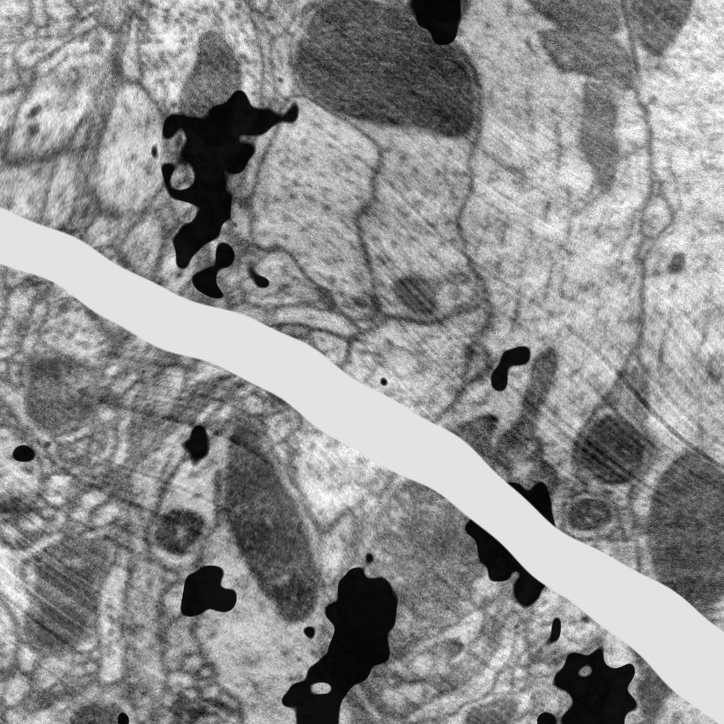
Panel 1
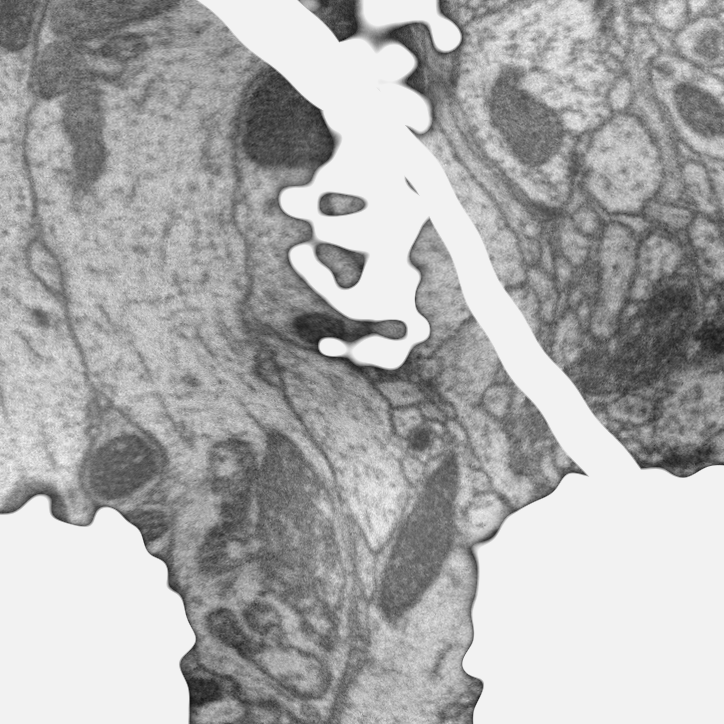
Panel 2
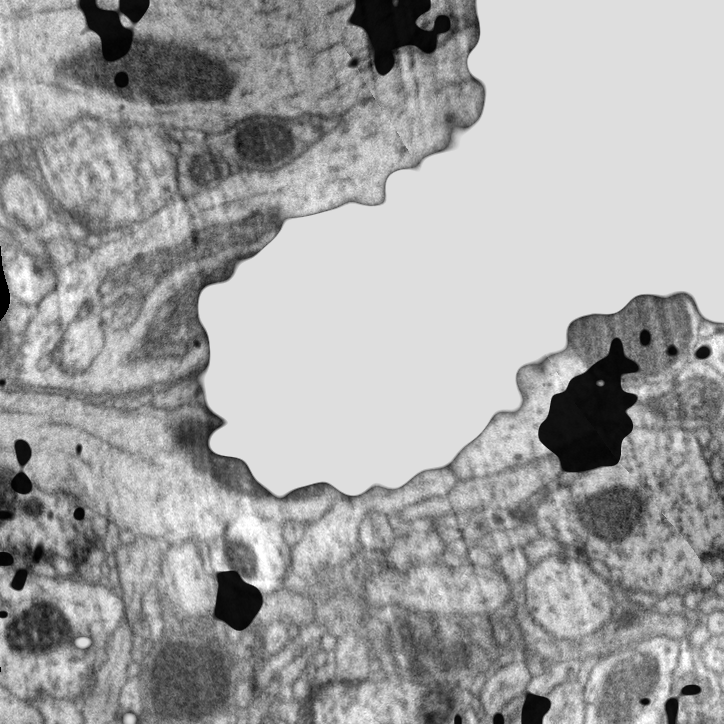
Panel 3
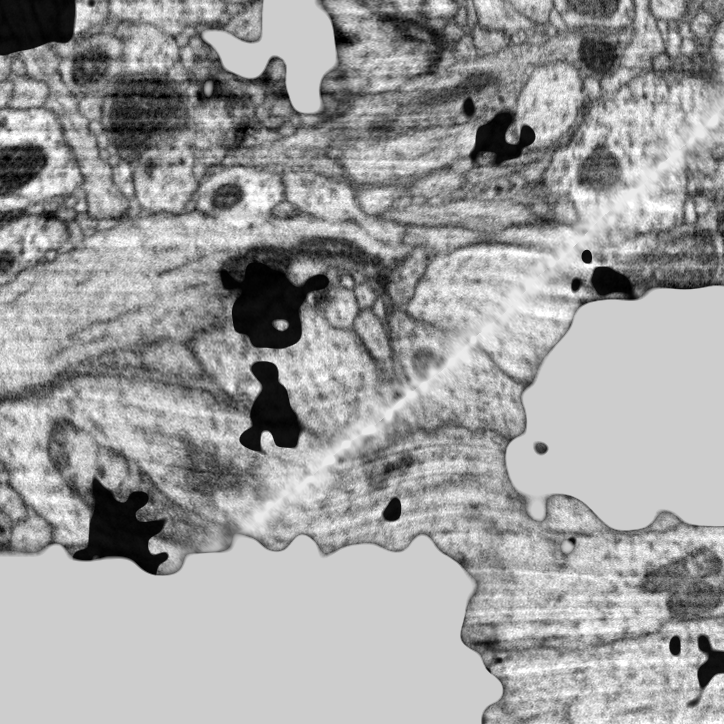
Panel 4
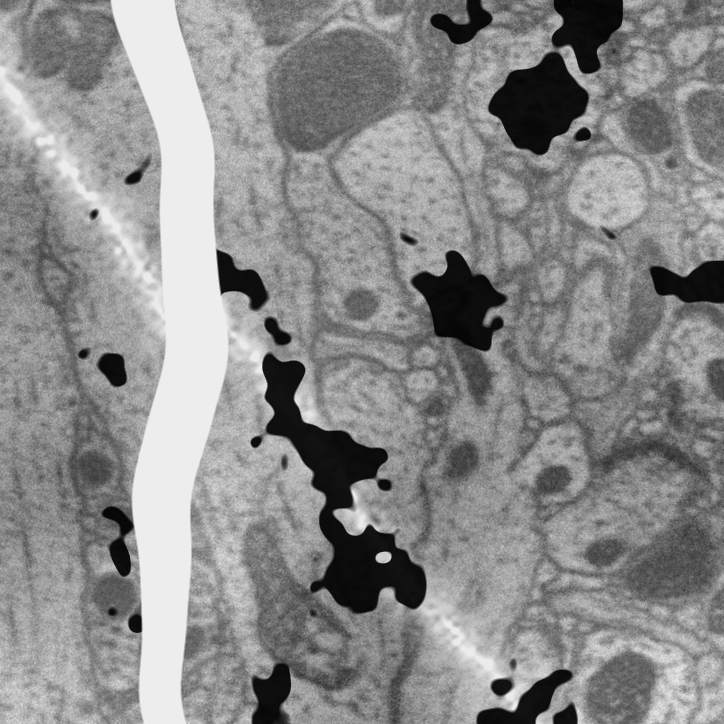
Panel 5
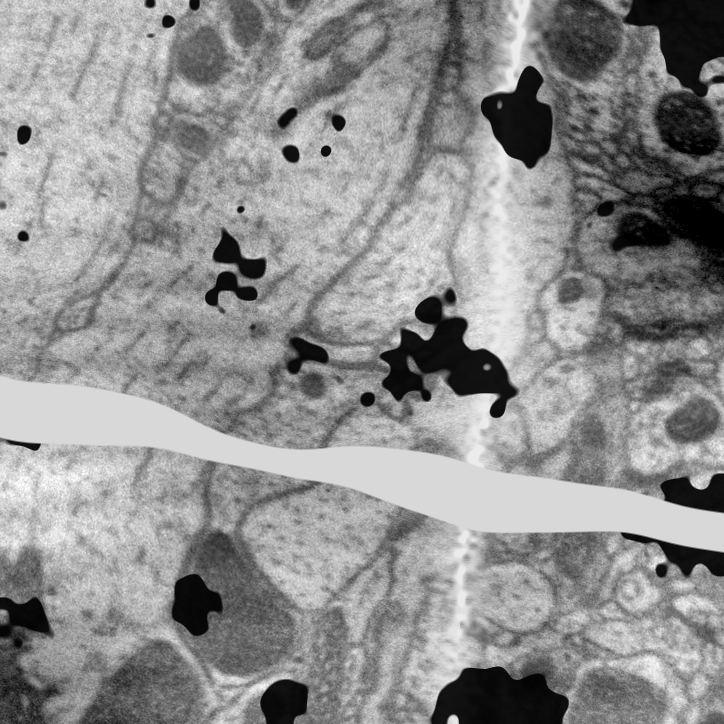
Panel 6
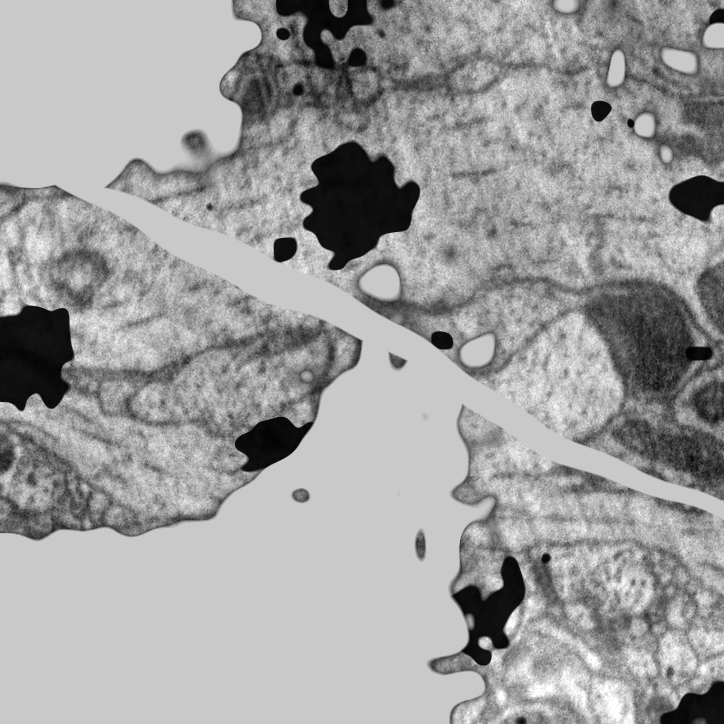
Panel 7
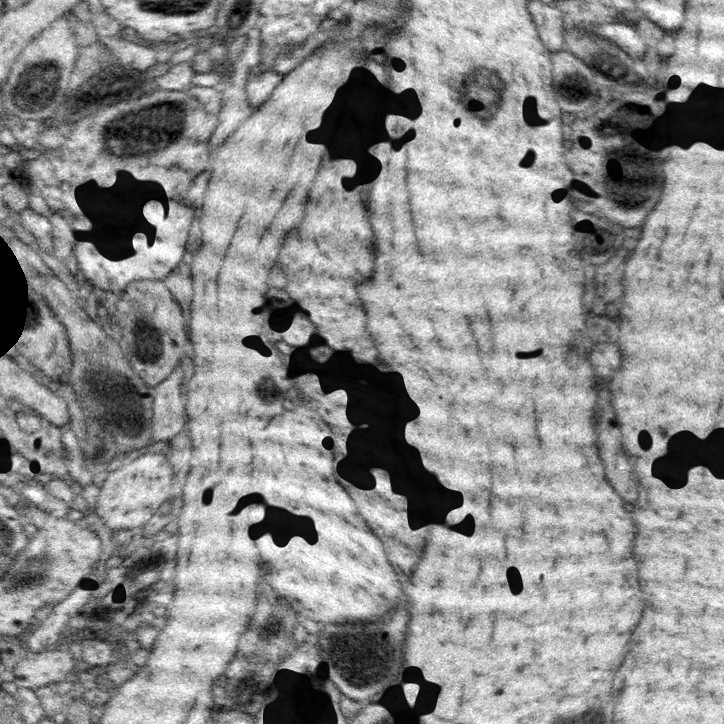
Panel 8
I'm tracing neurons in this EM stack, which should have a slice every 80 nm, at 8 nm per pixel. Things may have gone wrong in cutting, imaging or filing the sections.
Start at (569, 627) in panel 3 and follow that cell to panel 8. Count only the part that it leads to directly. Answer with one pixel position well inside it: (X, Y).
(133, 495)

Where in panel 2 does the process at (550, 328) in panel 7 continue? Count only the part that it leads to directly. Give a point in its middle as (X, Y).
(434, 283)

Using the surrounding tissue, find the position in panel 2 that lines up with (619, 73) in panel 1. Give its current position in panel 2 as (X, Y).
(54, 79)

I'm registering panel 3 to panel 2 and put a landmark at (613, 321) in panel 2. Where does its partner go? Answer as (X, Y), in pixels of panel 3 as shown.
(432, 600)

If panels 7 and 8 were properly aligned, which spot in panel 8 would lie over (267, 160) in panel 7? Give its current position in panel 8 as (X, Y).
(535, 266)

